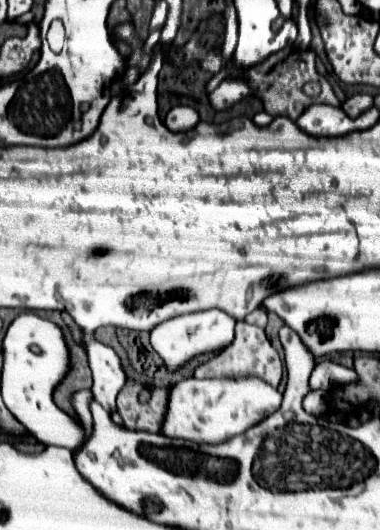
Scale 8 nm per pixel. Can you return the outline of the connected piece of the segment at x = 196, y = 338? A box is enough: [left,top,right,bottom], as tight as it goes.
[150,309,236,369]

